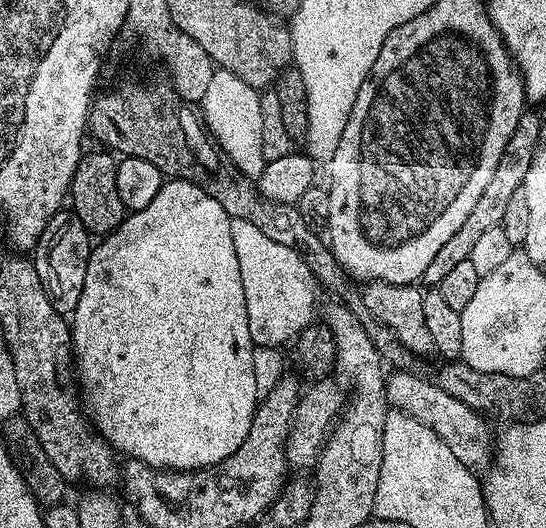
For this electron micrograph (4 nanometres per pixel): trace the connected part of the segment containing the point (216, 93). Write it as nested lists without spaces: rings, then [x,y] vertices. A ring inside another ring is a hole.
[[[216,69],[201,103],[203,118],[211,129],[215,146],[227,155],[229,161],[243,175],[258,176],[263,171],[265,159],[261,152],[261,100],[256,87],[245,84],[233,72]]]

